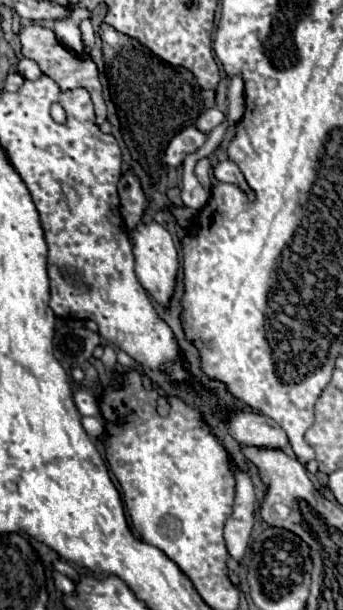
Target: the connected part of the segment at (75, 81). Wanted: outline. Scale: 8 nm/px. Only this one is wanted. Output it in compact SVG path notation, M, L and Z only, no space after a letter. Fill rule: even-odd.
M31 24L31 26L25 26L19 34L21 38L21 44L23 44L23 56L25 58L31 58L39 64L41 72L51 76L59 86L61 90L73 90L73 88L87 88L89 94L91 94L91 100L95 104L95 114L97 114L97 122L103 122L105 120L105 100L103 100L103 88L101 88L101 82L99 82L99 72L97 72L97 66L91 58L79 58L75 52L63 48L55 36L55 32L51 32L49 28L45 26L39 26L39 24Z

